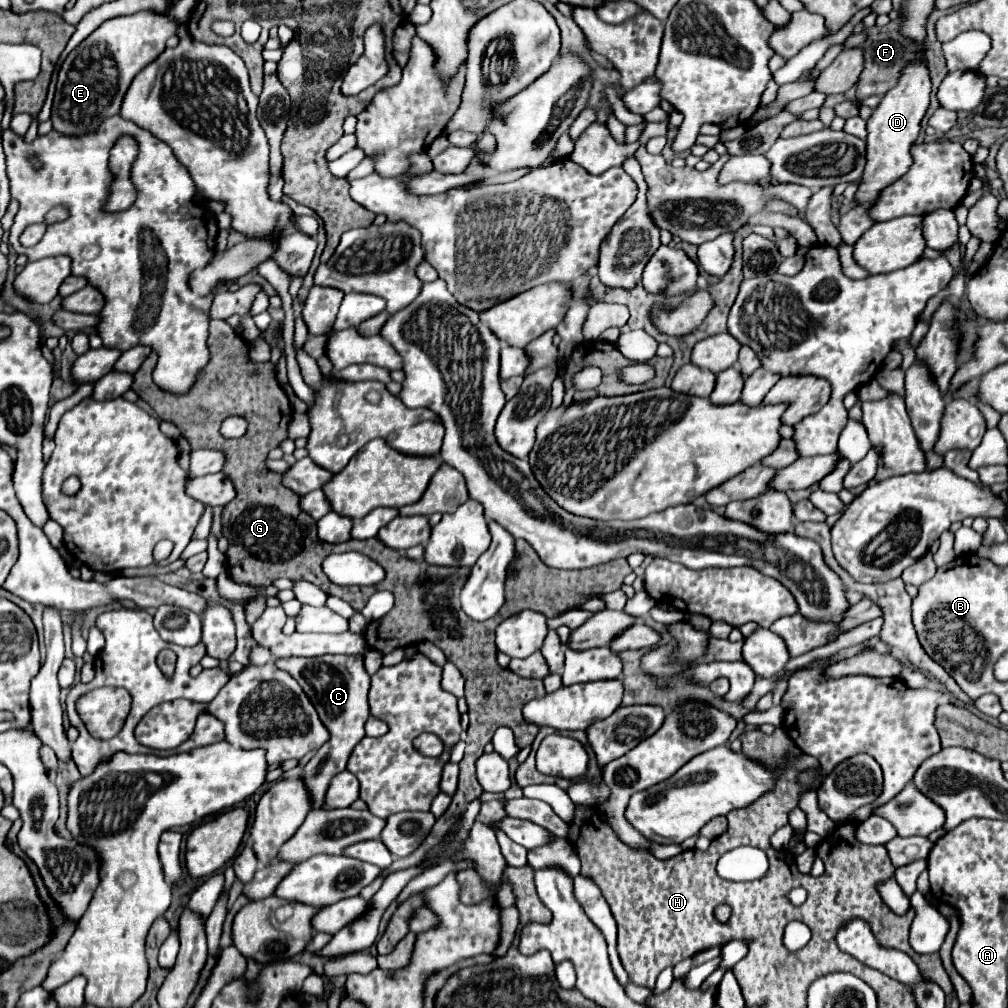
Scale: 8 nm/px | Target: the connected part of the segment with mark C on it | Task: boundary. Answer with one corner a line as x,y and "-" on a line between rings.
318,656
318,658
284,658
274,662
280,670
286,670
298,680
302,690
310,696
320,720
330,730
330,740
314,754
314,758
304,766
304,782
312,794
314,806
324,804
324,792
334,774
346,768
352,748
364,738
364,722
370,716
368,710
368,688
370,674
364,668
362,656

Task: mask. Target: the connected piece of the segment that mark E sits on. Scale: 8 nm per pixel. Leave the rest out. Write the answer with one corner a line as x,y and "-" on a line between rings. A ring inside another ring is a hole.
136,12
106,20
96,28
96,32
72,50
60,66
50,116
54,130
66,136
82,136
96,132
106,118
118,114
130,82
142,68
162,54
166,40
176,34
176,26
178,24
172,18
154,12
-
98,46
106,46
108,54
98,58

